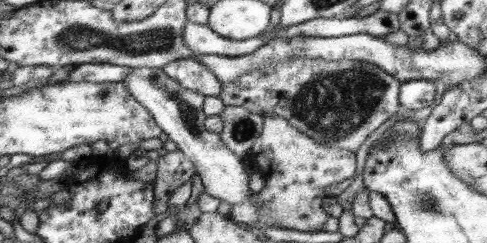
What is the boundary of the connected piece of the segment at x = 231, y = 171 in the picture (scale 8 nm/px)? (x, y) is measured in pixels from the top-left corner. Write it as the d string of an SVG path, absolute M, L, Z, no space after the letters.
M132 68L122 79L122 84L129 89L136 101L146 107L154 122L166 133L192 163L200 175L204 191L220 202L226 201L230 206L239 205L254 197L254 191L248 186L249 174L244 169L243 158L238 157L218 133L208 131L204 125L206 115L203 113L204 94L186 89L180 82L174 81L160 68Z

